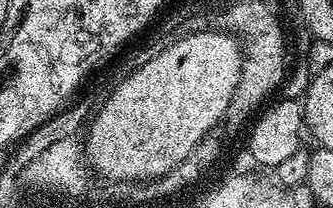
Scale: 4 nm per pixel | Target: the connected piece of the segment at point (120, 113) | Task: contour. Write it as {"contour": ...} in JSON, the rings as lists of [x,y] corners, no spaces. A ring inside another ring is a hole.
{"contour":[[[207,29],[203,31],[198,31],[196,32],[196,34],[187,35],[183,39],[177,40],[175,43],[169,44],[161,52],[157,52],[157,56],[153,56],[153,60],[149,60],[149,64],[145,64],[141,68],[137,68],[132,74],[126,75],[126,77],[122,79],[124,82],[121,83],[120,86],[117,87],[116,90],[113,91],[112,94],[108,96],[107,103],[105,103],[104,106],[101,107],[99,110],[99,115],[97,115],[96,113],[94,117],[90,119],[89,129],[86,131],[86,134],[85,134],[86,158],[88,162],[90,163],[92,167],[94,167],[96,171],[98,171],[98,173],[102,174],[104,177],[110,178],[110,179],[122,180],[127,183],[140,183],[144,180],[159,178],[163,174],[170,172],[171,169],[177,168],[177,166],[181,164],[181,162],[185,160],[187,156],[189,156],[190,152],[193,151],[193,148],[196,148],[198,142],[201,141],[201,139],[206,138],[207,135],[210,135],[212,131],[215,130],[213,129],[215,125],[219,126],[220,123],[224,121],[224,114],[226,112],[226,108],[229,106],[229,100],[232,99],[233,90],[235,87],[237,87],[237,84],[241,80],[242,67],[243,67],[243,51],[241,49],[241,42],[240,42],[240,39],[236,37],[234,33],[231,33],[231,32],[220,32],[218,30]]]}

